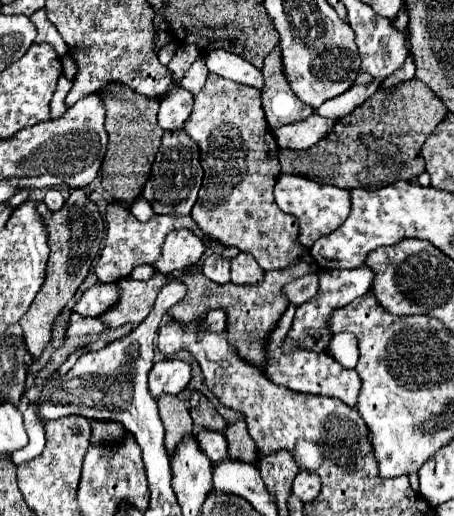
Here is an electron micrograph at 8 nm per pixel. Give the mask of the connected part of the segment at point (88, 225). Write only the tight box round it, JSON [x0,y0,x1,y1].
[20,188,104,358]

